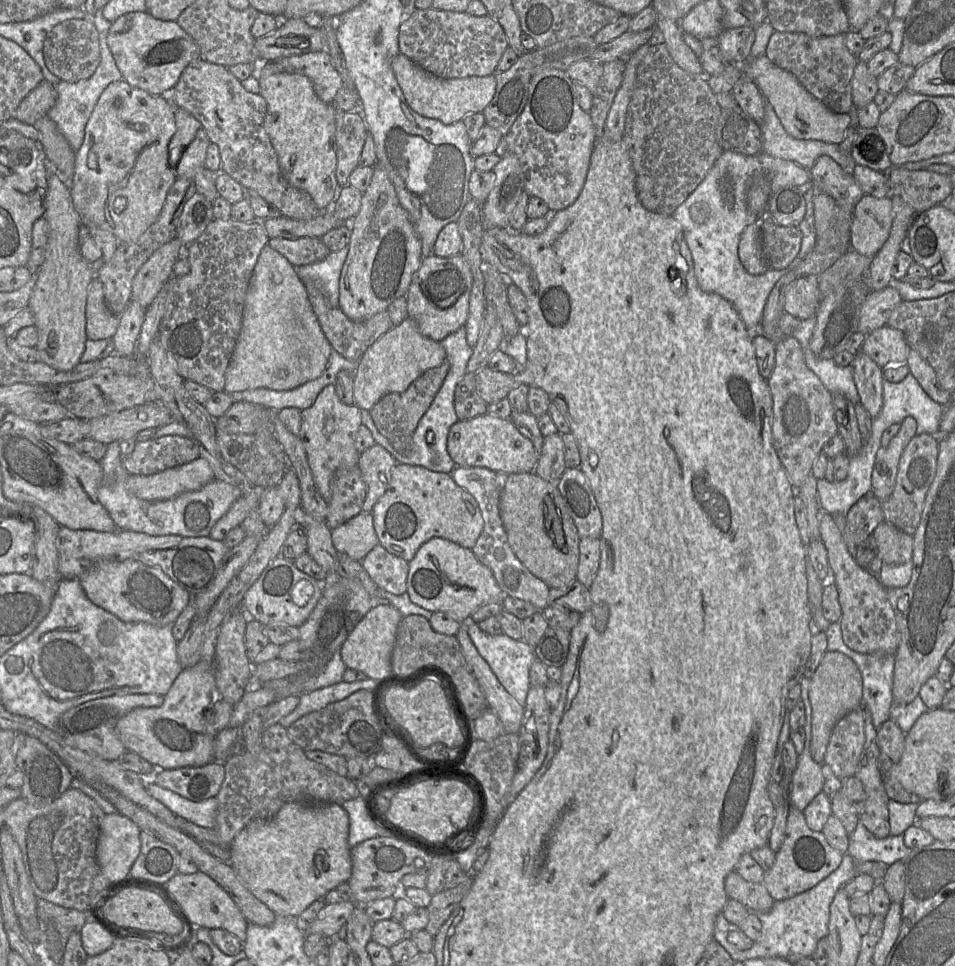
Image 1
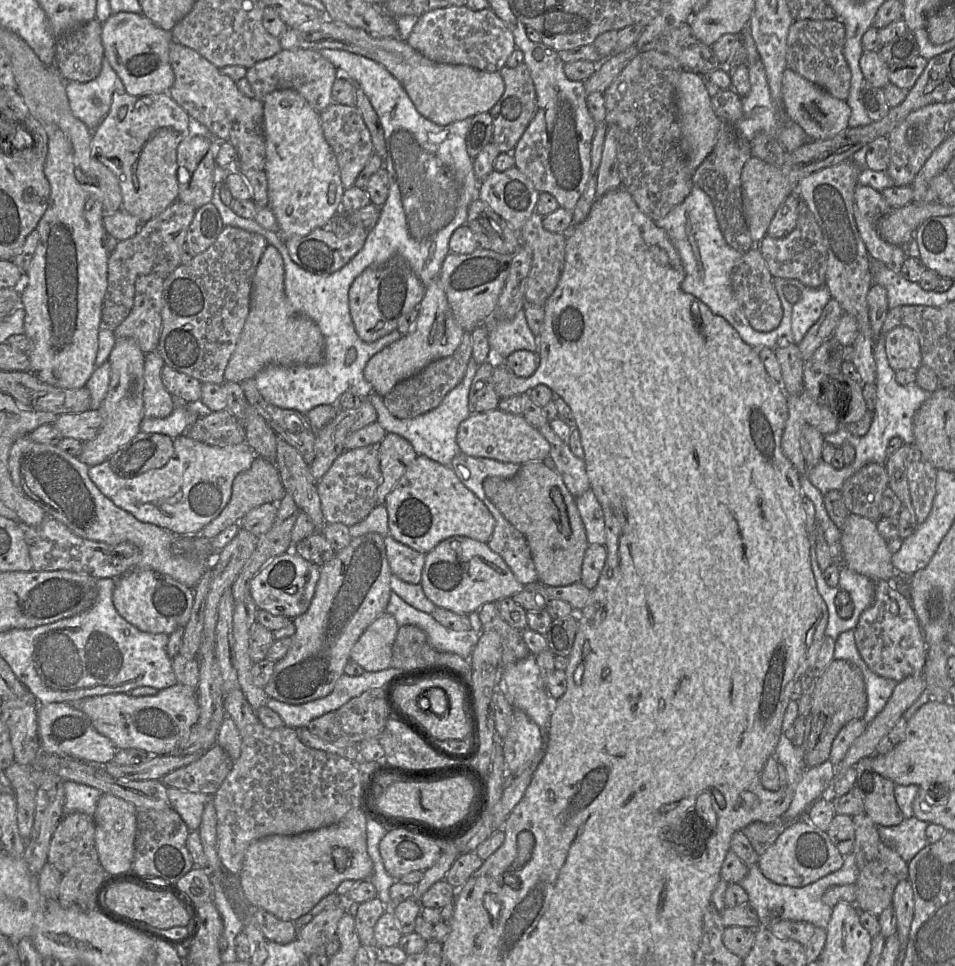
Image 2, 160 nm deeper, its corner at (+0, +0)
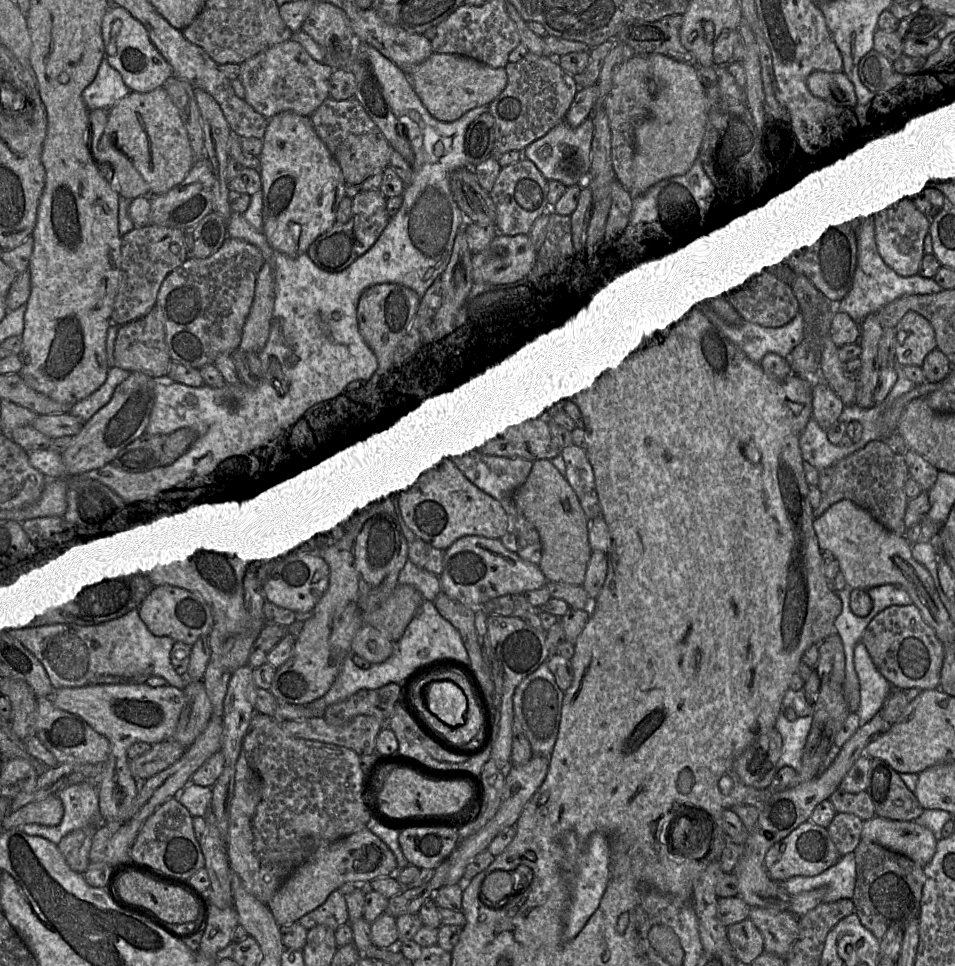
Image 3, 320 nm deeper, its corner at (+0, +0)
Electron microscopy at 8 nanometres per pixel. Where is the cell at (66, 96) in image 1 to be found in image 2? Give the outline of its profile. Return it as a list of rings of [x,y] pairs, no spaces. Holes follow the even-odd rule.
[[[106,57],[95,79],[86,83],[67,82],[65,90],[71,112],[92,131],[109,112],[114,92],[126,92]]]

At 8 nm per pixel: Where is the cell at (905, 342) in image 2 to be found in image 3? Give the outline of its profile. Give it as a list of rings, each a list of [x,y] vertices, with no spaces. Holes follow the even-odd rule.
[[[909,311],[895,326],[895,361],[900,367],[920,366],[925,357],[936,349],[935,332],[930,322],[922,315]]]

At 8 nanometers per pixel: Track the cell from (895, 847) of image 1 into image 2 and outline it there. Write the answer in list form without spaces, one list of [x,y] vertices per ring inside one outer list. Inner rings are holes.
[[[912,816],[898,826],[877,826],[877,829],[882,842],[908,863],[929,844],[926,838],[928,825]]]

